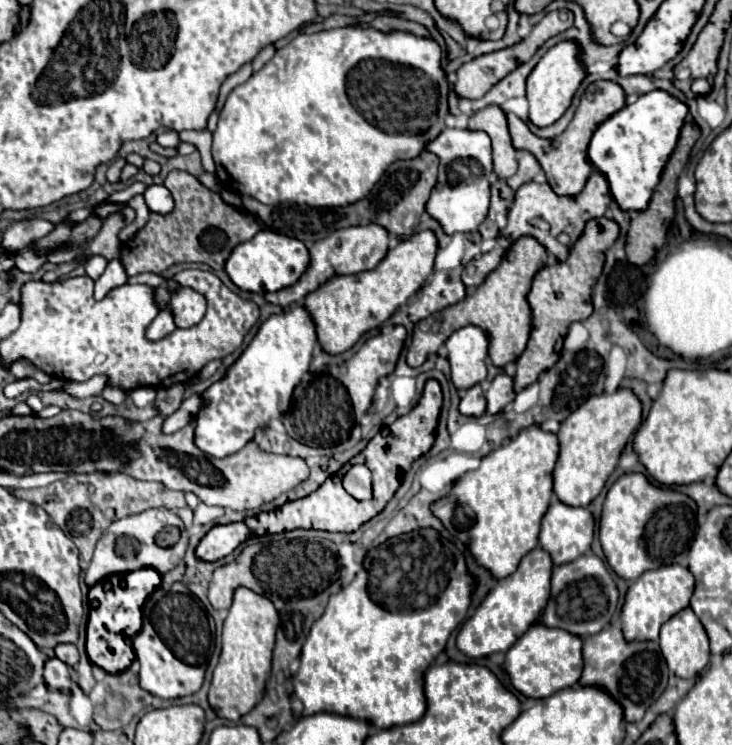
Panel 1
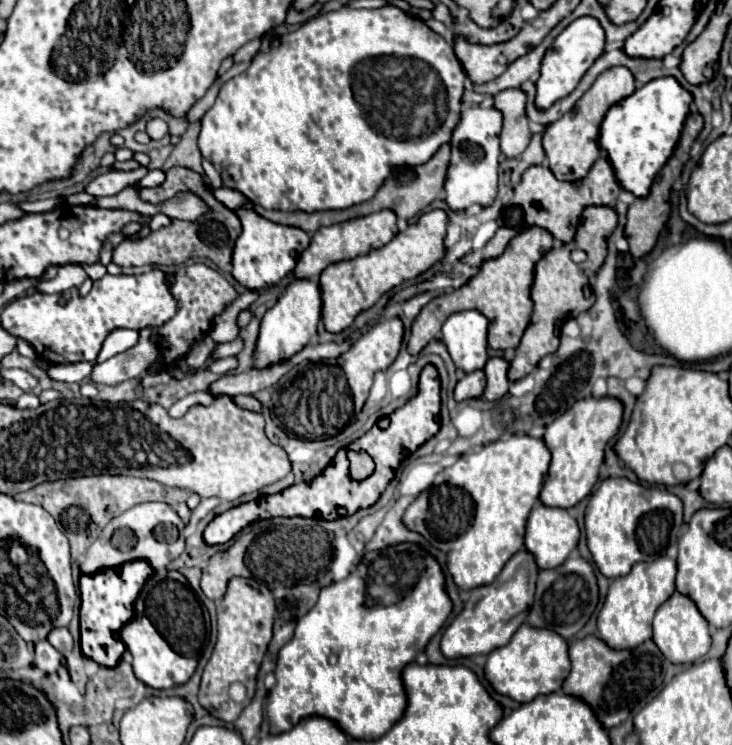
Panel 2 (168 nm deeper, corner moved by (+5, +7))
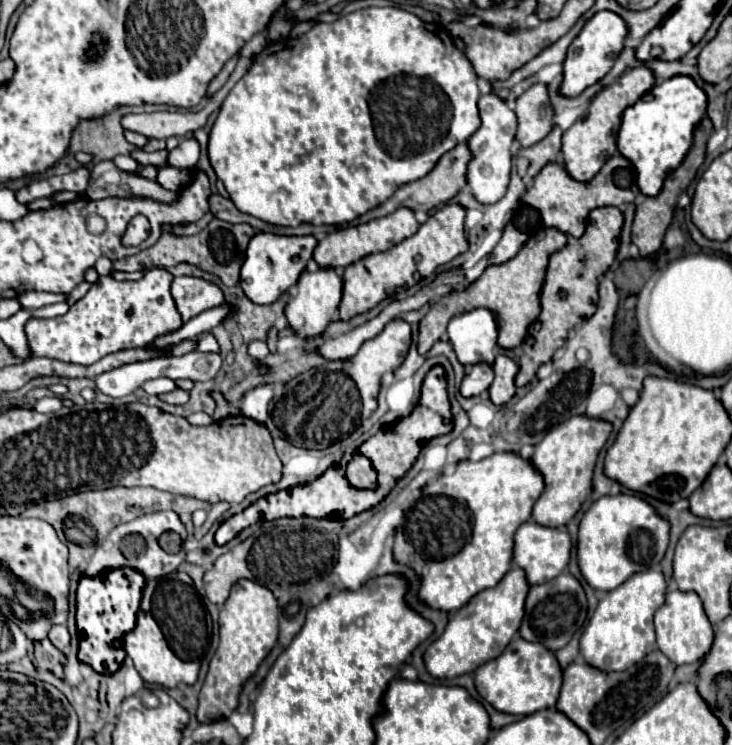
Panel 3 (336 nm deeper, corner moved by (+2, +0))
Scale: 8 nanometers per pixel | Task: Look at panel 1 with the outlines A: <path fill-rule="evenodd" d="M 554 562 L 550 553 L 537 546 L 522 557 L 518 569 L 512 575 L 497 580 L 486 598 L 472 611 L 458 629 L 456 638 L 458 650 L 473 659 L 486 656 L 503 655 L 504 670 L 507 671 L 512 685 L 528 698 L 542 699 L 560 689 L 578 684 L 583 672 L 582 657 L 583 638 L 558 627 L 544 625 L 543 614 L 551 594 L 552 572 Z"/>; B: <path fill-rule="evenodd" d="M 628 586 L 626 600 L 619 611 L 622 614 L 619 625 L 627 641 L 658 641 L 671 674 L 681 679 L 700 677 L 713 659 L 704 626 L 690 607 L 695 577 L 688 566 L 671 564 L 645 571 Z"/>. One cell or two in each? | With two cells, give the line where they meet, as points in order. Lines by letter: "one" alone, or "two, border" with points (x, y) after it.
A: two, border (541, 621), (532, 624), (503, 655)
B: two, border (689, 606), (682, 608), (674, 614), (659, 629), (658, 640)

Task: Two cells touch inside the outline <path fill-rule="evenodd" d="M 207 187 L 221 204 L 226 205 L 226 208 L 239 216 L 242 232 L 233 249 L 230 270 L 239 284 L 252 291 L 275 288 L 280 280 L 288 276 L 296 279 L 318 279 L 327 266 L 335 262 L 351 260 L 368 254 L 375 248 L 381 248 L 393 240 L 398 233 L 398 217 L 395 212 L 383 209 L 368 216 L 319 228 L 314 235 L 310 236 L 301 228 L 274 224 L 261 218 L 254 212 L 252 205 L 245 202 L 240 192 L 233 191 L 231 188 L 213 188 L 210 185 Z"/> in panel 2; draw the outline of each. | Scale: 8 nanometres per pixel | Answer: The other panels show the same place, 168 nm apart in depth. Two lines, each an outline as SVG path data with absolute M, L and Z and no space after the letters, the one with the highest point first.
M207 185L211 194L226 205L226 208L235 212L242 224L242 232L233 249L231 272L233 278L246 289L260 291L275 288L280 280L294 275L295 267L301 254L312 240L310 234L301 228L294 228L282 224L274 224L261 218L254 212L252 205L245 202L244 196L231 188L213 188Z
M383 209L368 216L317 229L311 236L309 247L302 252L301 258L296 264L293 278L318 279L323 270L335 262L351 260L357 256L368 254L375 248L385 246L398 233L397 220L398 217L393 210Z

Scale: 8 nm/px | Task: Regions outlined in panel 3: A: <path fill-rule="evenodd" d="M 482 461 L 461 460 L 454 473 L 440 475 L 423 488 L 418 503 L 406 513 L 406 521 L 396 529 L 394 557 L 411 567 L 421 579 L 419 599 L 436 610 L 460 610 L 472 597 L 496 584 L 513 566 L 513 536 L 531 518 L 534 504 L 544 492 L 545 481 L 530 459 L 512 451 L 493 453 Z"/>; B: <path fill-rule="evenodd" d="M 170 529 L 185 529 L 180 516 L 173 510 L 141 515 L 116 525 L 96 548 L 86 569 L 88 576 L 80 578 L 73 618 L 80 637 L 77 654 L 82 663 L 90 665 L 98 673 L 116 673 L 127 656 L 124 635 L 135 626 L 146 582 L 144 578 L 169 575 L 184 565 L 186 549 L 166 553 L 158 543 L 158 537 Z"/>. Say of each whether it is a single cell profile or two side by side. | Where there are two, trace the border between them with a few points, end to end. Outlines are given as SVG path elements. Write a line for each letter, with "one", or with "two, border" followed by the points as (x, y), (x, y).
A: one
B: two, border (87, 576), (95, 576), (110, 569), (129, 567), (137, 570), (144, 577)

